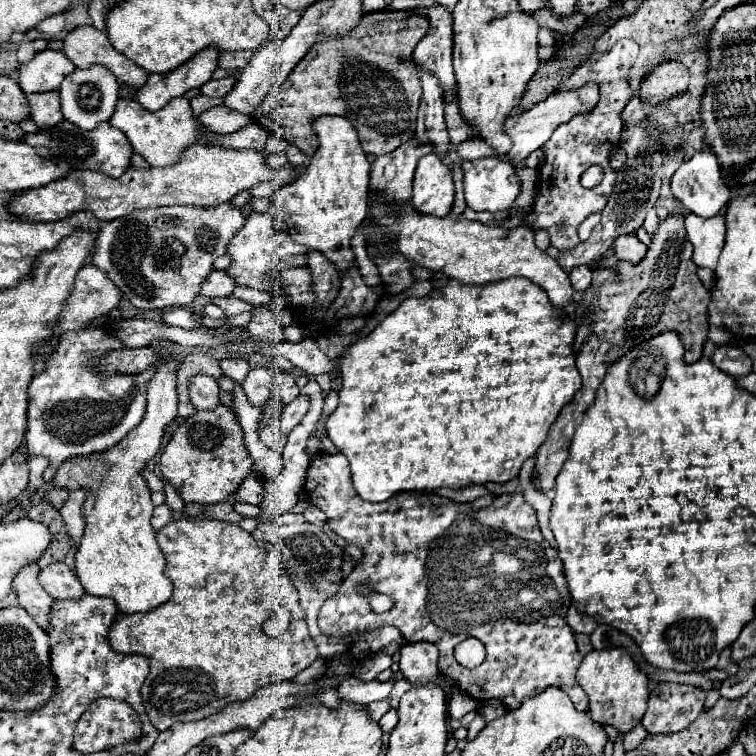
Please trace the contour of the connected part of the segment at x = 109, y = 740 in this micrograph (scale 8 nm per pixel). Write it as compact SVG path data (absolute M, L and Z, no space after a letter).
M97 699L87 707L85 715L81 715L79 729L75 731L73 747L81 753L103 751L103 749L121 745L129 739L135 739L139 733L141 733L141 721L139 721L139 715L133 711L133 707L117 699Z

